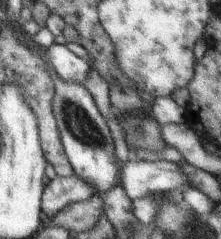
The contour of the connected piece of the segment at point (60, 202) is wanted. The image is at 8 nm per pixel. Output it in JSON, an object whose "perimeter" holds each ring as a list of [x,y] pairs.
{"perimeter":[[[51,175],[48,187],[44,189],[43,211],[46,220],[54,217],[58,211],[62,211],[68,205],[75,202],[86,201],[92,195],[99,195],[98,191],[88,185],[86,181],[77,176],[58,177]]]}

